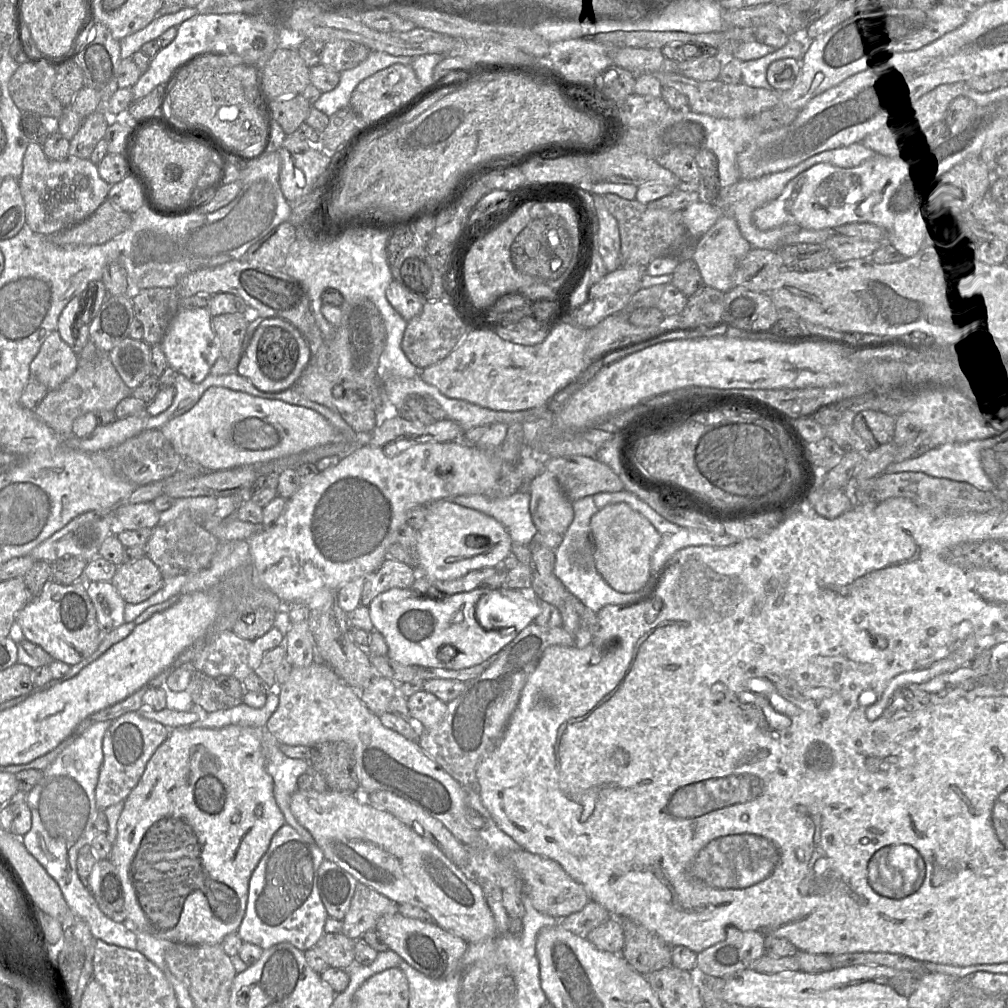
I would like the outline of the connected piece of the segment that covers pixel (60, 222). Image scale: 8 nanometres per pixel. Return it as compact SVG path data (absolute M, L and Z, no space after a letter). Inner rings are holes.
M29 142L23 157L23 170L18 180L25 206L26 225L36 234L53 235L68 229L87 219L107 200L110 186L99 175L97 166L89 159L68 156L63 161L54 161L46 157L42 146Z

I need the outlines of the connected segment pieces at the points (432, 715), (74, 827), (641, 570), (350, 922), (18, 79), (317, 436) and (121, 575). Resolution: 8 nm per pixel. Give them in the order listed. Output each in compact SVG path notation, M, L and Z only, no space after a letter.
M424 690L407 698L411 718L418 720L425 727L440 722L446 714L447 704Z
M113 721L94 723L66 747L42 771L40 782L27 793L32 825L21 841L28 852L42 865L58 884L71 912L89 925L95 939L107 944L136 950L136 934L124 923L108 918L98 907L94 897L77 873L80 849L91 845L98 807L95 792L103 762L103 737Z
M625 503L599 509L590 521L594 545L594 568L604 581L621 593L634 593L653 584L651 558L661 543L661 536L651 522Z
M358 883L351 900L349 910L342 920L343 926L341 934L353 940L362 939L365 932L376 929L377 923L380 919L396 913L399 913L397 903L388 899L371 887Z
M26 60L18 66L8 83L8 89L21 112L60 118L64 107L52 91L55 75L56 68L44 61L31 63Z
M218 386L208 388L193 408L159 430L182 458L199 463L208 471L255 467L344 440L328 420L314 410Z
M146 556L117 566L111 580L112 585L128 604L147 600L163 586L163 582L164 577L160 569Z

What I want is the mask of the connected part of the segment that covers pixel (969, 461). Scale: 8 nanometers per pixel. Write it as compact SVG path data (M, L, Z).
M973 440L961 443L946 443L938 447L927 449L922 455L893 462L885 472L895 473L902 471L923 472L936 478L947 478L954 481L966 482L980 491L995 490L997 485L988 477L981 463L980 452L995 445L991 441Z

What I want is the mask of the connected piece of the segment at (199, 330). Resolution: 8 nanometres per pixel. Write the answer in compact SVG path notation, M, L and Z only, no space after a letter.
M181 308L172 319L160 346L169 366L193 383L202 382L211 374L217 359L223 357L208 308Z

